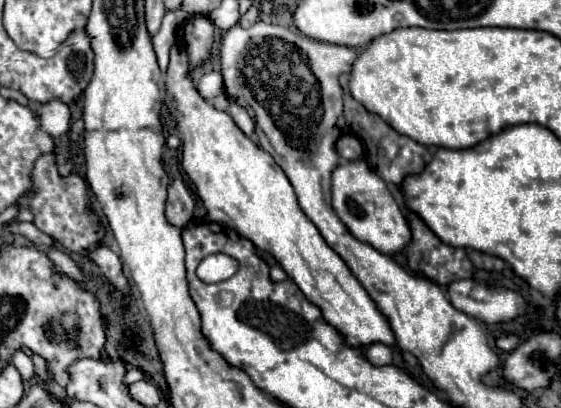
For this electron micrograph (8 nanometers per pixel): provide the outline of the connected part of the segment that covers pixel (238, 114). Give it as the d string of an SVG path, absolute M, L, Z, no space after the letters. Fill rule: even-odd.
M230 104L230 108L228 108L228 114L232 116L232 120L236 122L236 126L246 134L246 136L252 136L254 134L254 120L250 118L250 114L242 108L242 106L238 106L238 104Z

